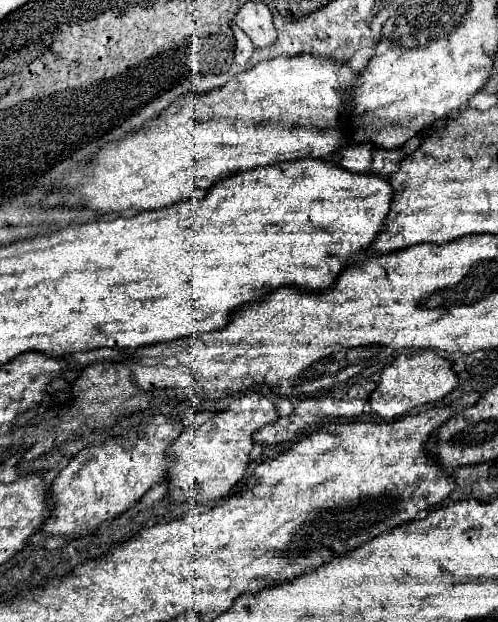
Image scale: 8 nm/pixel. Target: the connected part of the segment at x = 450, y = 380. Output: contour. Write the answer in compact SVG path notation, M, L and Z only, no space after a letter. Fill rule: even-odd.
M427 349L427 351L417 351L411 355L401 353L389 367L385 367L381 371L381 381L377 385L379 399L375 399L375 391L373 391L369 397L369 403L377 417L381 417L383 421L391 421L391 419L411 413L417 407L443 399L457 385L459 385L459 379L455 375L455 371L451 369L451 361L443 359L435 351Z

